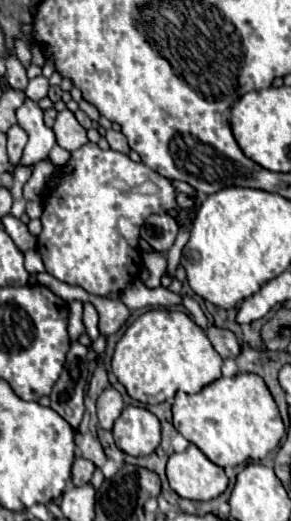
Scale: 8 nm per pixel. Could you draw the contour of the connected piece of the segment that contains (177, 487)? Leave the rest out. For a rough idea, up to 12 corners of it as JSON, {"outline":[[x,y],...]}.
{"outline":[[195,445],[169,457],[167,479],[179,497],[215,499],[225,471]]}

